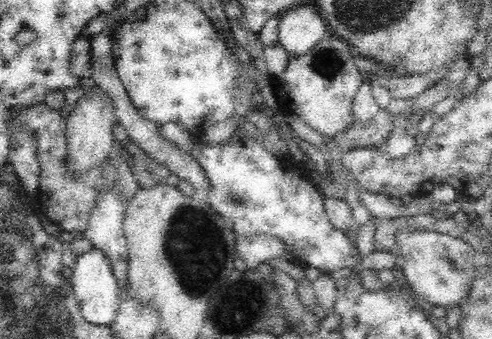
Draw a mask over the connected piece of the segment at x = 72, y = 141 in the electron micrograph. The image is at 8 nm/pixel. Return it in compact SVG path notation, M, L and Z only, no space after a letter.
M96 87L87 91L77 101L77 106L70 111L69 119L66 121L66 140L68 154L69 172L71 174L85 174L95 165L103 163L110 155L114 147L113 126L116 121L115 108L111 98L100 88Z

